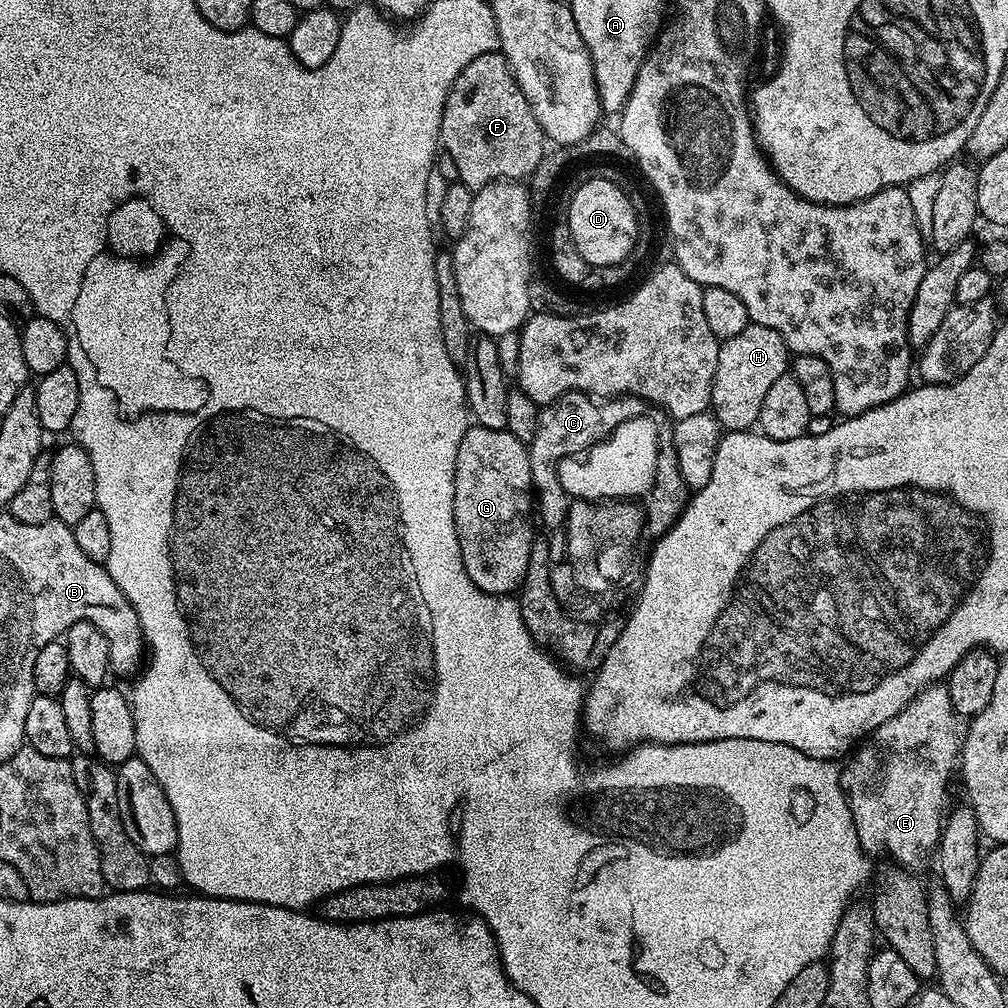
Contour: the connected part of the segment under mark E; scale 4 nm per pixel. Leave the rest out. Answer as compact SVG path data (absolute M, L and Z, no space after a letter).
M947 683L929 684L906 707L898 710L894 718L875 728L847 757L848 765L843 765L840 785L844 788L850 814L854 818L858 842L869 857L889 856L893 865L905 870L917 870L923 866L927 856L929 859L936 841L940 839L942 817L946 812L944 795L948 792L948 779L952 776L952 768L954 772L962 744L961 733L956 733L956 723L958 717L950 702Z

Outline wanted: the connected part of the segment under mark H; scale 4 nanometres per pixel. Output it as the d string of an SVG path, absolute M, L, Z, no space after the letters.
M749 323L742 334L723 341L718 350L718 370L714 370L710 411L721 429L749 431L757 423L765 395L778 378L789 371L790 353L782 334L770 326Z

